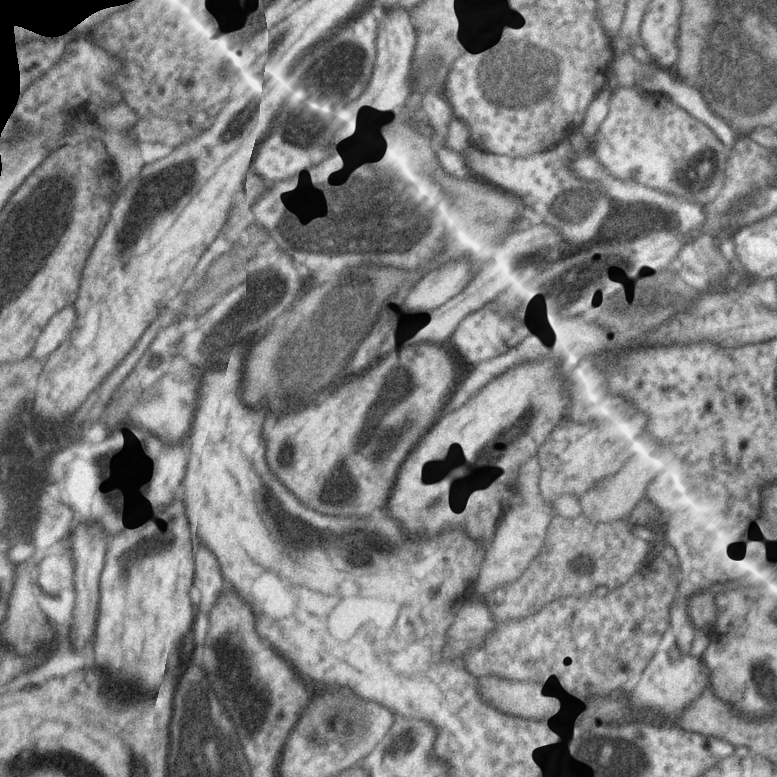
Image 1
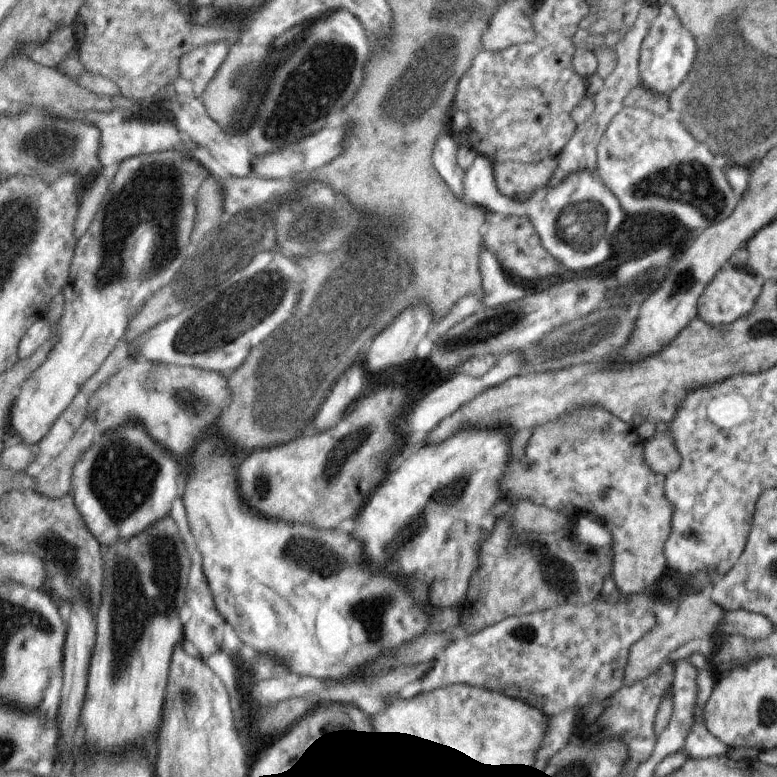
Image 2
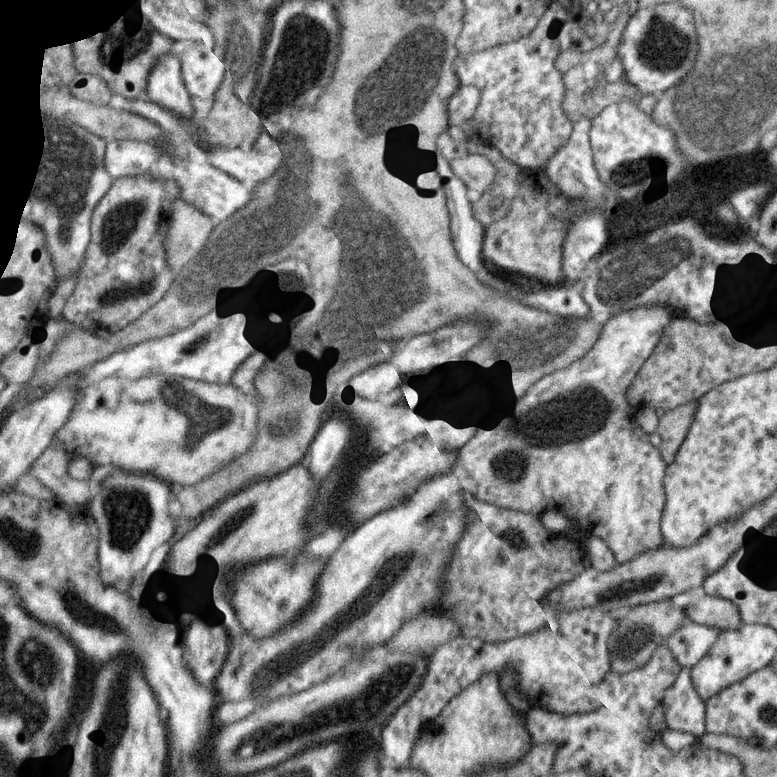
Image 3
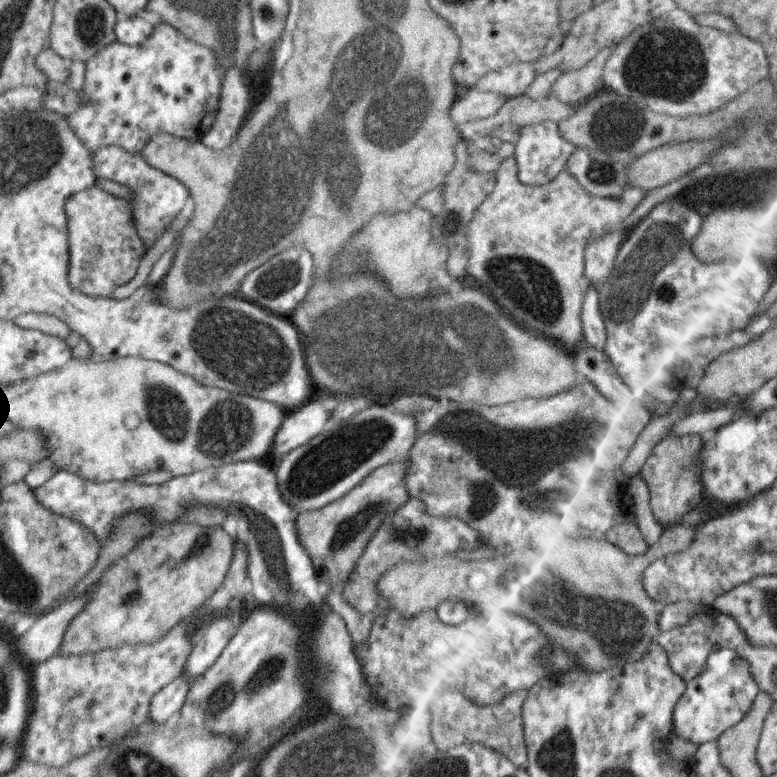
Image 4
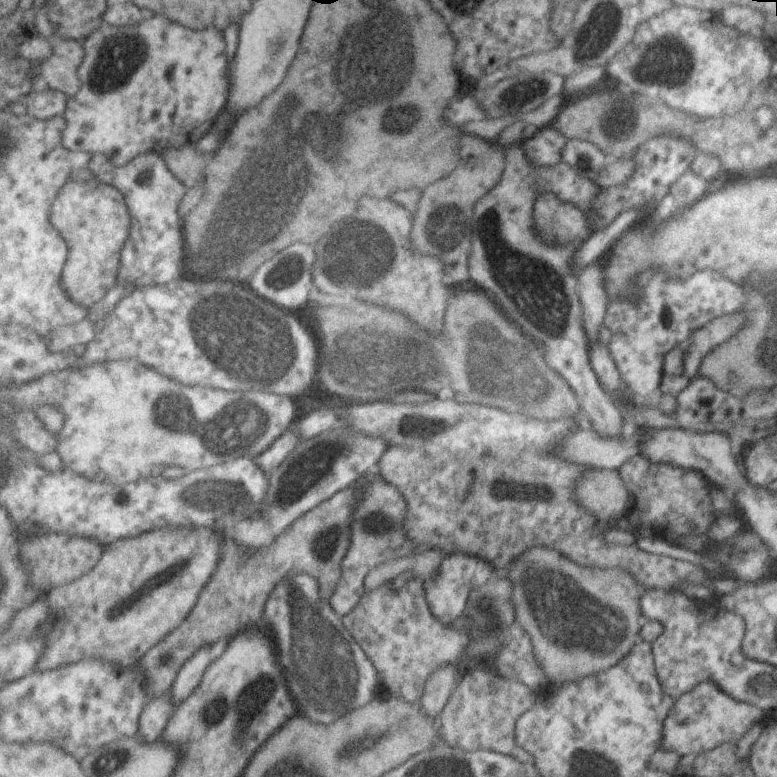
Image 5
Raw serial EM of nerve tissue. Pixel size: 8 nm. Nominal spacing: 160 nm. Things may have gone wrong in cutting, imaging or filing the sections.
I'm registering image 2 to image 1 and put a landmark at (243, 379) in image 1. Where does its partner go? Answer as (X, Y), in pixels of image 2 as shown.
(239, 386)

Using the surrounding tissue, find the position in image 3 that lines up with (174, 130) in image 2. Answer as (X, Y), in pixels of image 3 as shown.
(180, 140)

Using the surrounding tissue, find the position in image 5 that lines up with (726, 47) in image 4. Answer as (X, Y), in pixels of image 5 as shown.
(729, 43)

